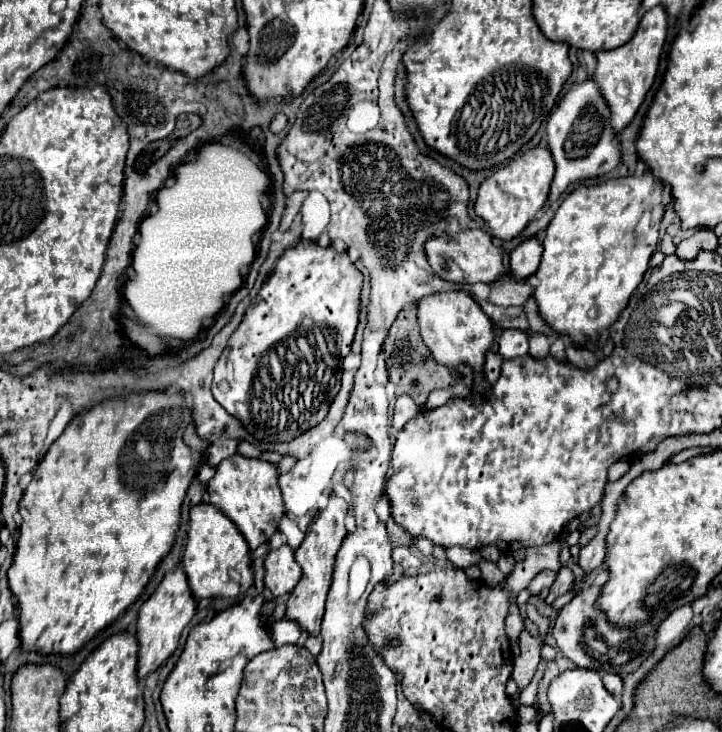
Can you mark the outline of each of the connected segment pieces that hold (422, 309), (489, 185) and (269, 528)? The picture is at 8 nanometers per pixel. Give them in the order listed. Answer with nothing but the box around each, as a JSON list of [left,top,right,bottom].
[[419,290,493,374],[475,144,555,240],[207,454,285,550]]

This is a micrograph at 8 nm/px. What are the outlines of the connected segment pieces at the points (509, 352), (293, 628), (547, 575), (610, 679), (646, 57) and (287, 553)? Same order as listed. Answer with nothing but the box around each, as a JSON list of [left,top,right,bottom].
[[499,328,529,358],[271,620,301,646],[527,570,557,596],[603,672,623,696],[593,6,669,132],[265,544,301,596]]

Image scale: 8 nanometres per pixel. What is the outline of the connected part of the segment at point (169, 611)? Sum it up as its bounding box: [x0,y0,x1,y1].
[137,568,197,678]

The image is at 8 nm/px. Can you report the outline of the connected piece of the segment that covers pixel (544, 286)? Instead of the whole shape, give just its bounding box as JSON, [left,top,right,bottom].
[535,170,663,346]

